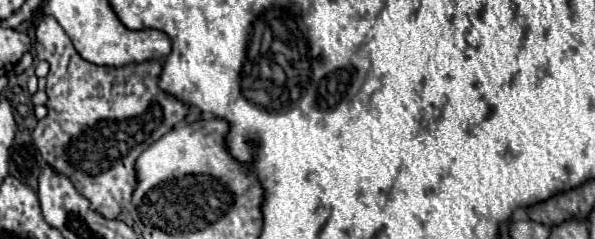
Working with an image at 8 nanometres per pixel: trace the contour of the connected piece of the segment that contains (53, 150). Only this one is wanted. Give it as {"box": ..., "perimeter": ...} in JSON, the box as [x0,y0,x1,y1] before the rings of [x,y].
{"box":[31,17,187,219],"perimeter":[[[45,17],[45,19],[39,23],[35,37],[37,37],[37,39],[35,39],[37,59],[49,63],[49,73],[47,73],[47,77],[45,77],[45,79],[47,79],[47,89],[45,89],[45,91],[47,91],[47,103],[45,103],[45,107],[47,107],[47,117],[41,119],[41,121],[37,123],[37,127],[35,127],[35,131],[31,133],[33,143],[35,143],[35,147],[39,149],[43,161],[49,163],[49,167],[53,167],[57,173],[61,173],[61,175],[65,175],[69,181],[73,181],[73,187],[77,187],[77,191],[79,191],[83,197],[89,199],[91,209],[95,209],[97,213],[101,213],[101,215],[107,217],[107,219],[115,219],[115,217],[121,213],[123,205],[131,201],[131,193],[133,193],[135,181],[137,181],[137,177],[135,177],[135,161],[137,161],[137,157],[149,147],[149,143],[155,143],[157,139],[161,139],[161,135],[165,135],[167,131],[171,131],[173,125],[179,123],[179,121],[185,117],[187,105],[185,105],[183,101],[179,101],[179,99],[175,99],[175,97],[171,97],[171,95],[167,95],[167,93],[163,93],[163,91],[159,89],[157,83],[159,83],[159,75],[161,75],[161,63],[159,63],[157,59],[143,61],[143,63],[135,63],[135,65],[121,65],[119,69],[115,69],[115,67],[97,67],[95,63],[89,63],[89,61],[81,59],[81,55],[77,55],[77,51],[75,51],[71,39],[65,35],[63,27],[61,27],[53,17]]]}

